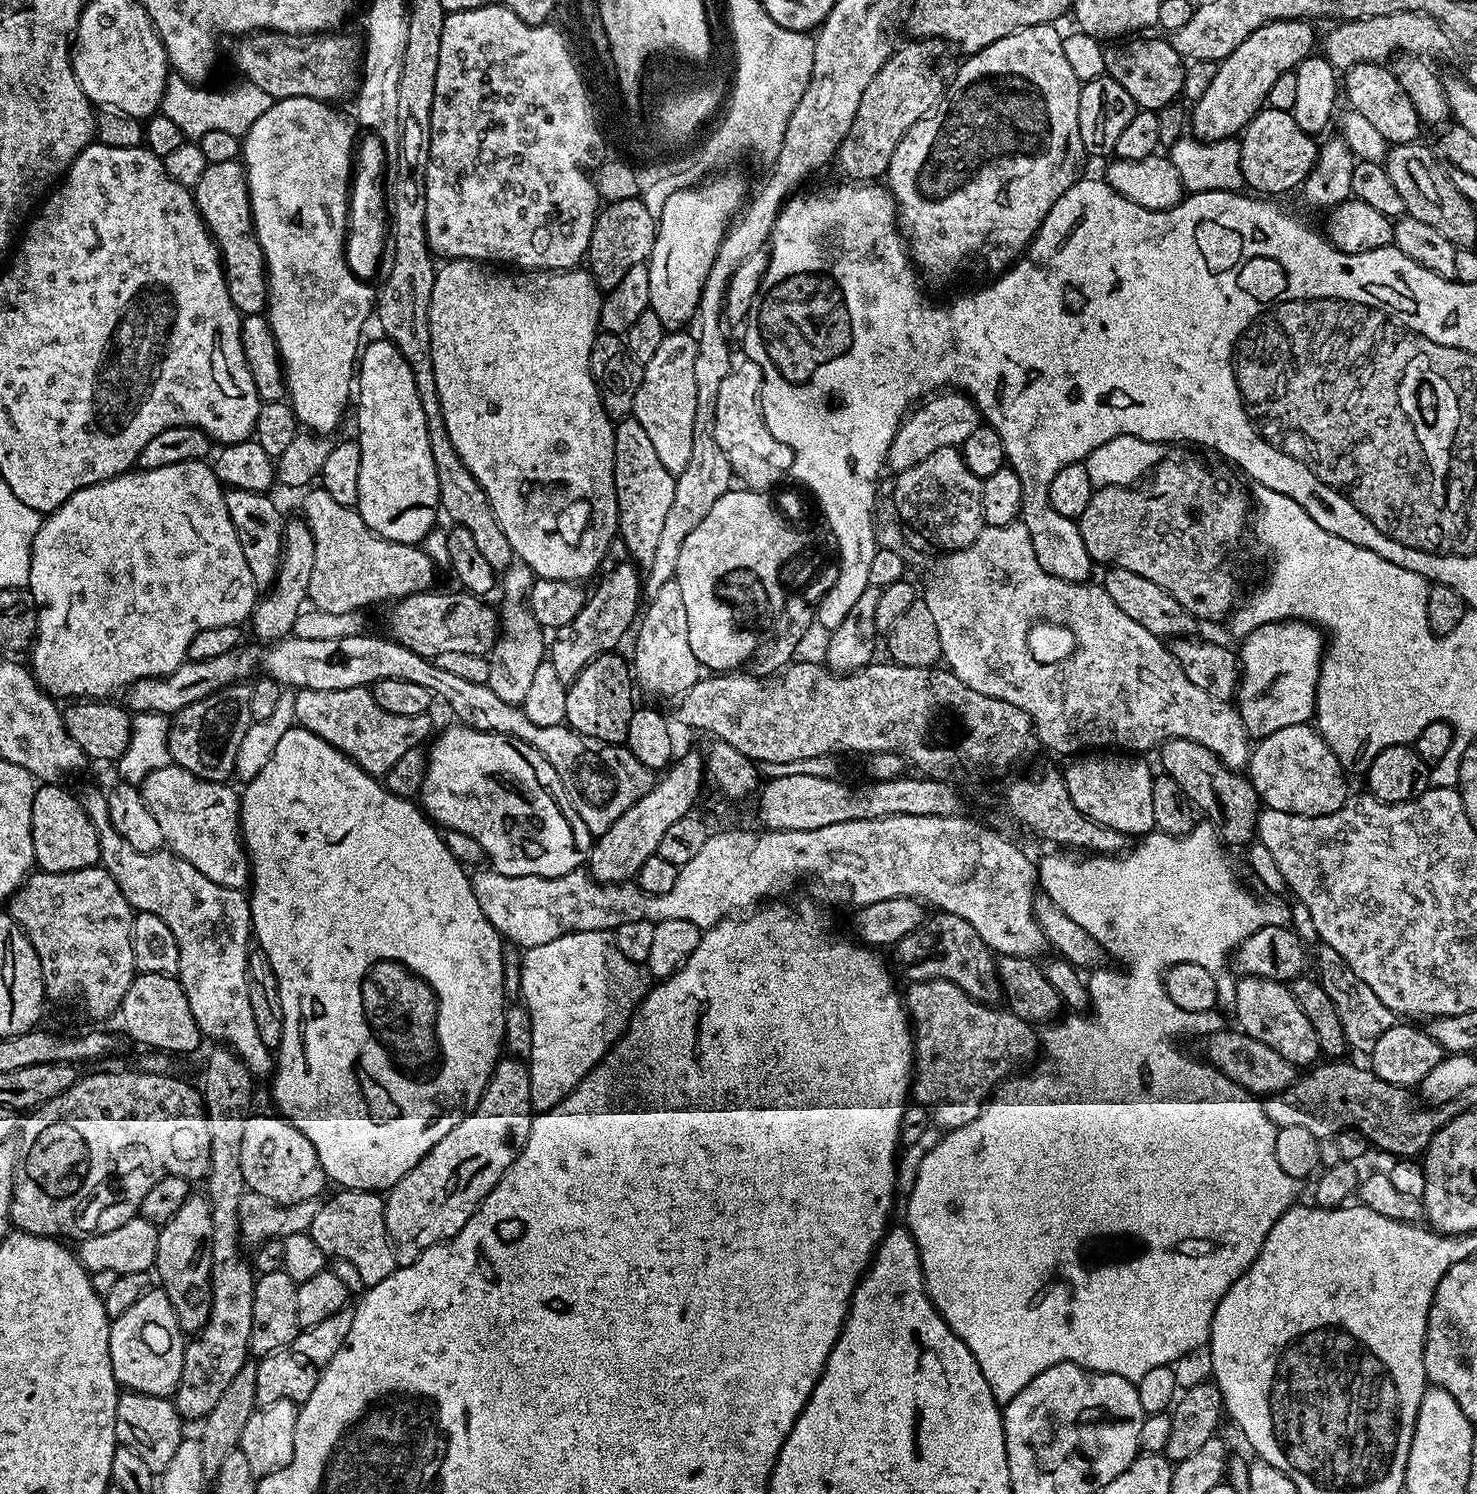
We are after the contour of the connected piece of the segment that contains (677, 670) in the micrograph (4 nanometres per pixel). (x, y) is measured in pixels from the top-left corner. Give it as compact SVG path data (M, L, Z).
M676 579L662 582L658 594L654 594L647 601L642 615L638 620L636 634L636 664L634 660L634 680L652 696L672 696L679 698L690 686L694 686L702 678L702 669L698 658L694 658L694 650L690 650L690 630L686 626L686 605L682 602L682 590Z

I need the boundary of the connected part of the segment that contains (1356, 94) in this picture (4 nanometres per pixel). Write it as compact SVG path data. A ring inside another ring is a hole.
M1359 64L1347 69L1342 76L1342 92L1348 95L1347 107L1362 114L1378 129L1378 134L1386 138L1389 145L1410 144L1417 139L1422 130L1422 123L1415 112L1410 95L1402 90L1402 85L1394 75L1391 67L1379 64Z

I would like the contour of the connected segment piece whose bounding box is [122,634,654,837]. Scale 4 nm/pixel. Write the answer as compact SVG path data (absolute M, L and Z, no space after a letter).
M291 635L267 646L252 642L249 648L241 646L218 658L187 659L178 666L178 670L170 674L135 680L123 689L122 704L132 714L175 714L190 706L190 702L213 696L218 690L247 681L257 673L270 676L281 686L291 686L296 690L368 688L382 678L403 678L406 682L418 682L418 686L426 686L433 697L440 699L441 696L448 703L449 710L456 715L455 719L464 727L477 728L479 732L501 732L507 736L516 736L522 742L534 746L534 750L541 752L550 766L558 770L558 778L562 778L562 786L574 810L578 810L578 818L586 822L586 830L593 837L601 836L615 820L626 814L626 810L630 810L630 806L634 806L634 802L638 802L638 798L652 789L653 769L642 766L642 762L638 762L638 758L634 758L634 754L624 744L607 744L598 738L590 738L569 728L567 723L536 726L530 722L523 707L504 702L498 698L498 694L494 694L494 690L490 690L487 683L469 682L461 676L441 670L435 659L414 654L414 650L406 650L406 646L387 635L368 635L322 640Z

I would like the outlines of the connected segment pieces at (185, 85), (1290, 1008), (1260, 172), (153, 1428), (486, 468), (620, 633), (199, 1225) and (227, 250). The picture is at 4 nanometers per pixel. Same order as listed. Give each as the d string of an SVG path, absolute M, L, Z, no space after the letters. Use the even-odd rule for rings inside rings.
M175 72L171 73L163 94L161 113L173 119L190 140L198 140L206 132L213 130L226 130L227 133L242 138L248 133L250 126L254 126L254 122L258 122L258 118L262 118L262 114L270 110L273 98L266 94L266 90L262 90L262 86L254 86L247 82L239 83L233 88L208 90L204 88L206 86L195 86Z
M1240 976L1236 984L1236 1020L1239 1031L1245 1032L1250 1038L1258 1038L1258 1042L1266 1042L1270 1050L1278 1050L1286 1062L1297 1066L1312 1066L1321 1059L1322 1053L1318 1046L1318 1034L1314 1034L1314 1026L1310 1026L1310 1018L1294 1002L1294 994L1287 983L1279 980L1267 980L1257 976Z
M1263 107L1248 124L1240 140L1242 154L1242 174L1245 185L1256 194L1276 194L1272 192L1288 192L1291 188L1299 189L1312 176L1312 167L1316 164L1318 144L1315 144L1313 133L1302 130L1298 122L1294 122L1291 112Z
M121 1391L116 1398L114 1414L114 1430L116 1443L121 1448L134 1450L138 1458L146 1461L146 1466L154 1473L161 1473L170 1466L170 1458L174 1458L174 1450L178 1450L180 1441L185 1439L186 1432L182 1425L182 1417L175 1403L167 1396L151 1396L141 1392Z
M449 260L443 266L437 267L434 290L430 294L432 365L446 434L450 434L450 442L454 450L458 450L458 458L462 458L470 474L478 478L478 486L486 490L486 498L490 498L490 506L498 518L498 526L502 526L502 534L510 538L515 559L542 580L585 582L584 580L590 579L592 575L595 577L600 572L600 563L607 552L607 547L618 534L616 523L618 506L614 490L614 450L616 449L614 438L616 434L613 421L600 401L600 395L592 377L592 344L600 328L601 299L602 292L595 276L591 271L580 266L559 272L497 270L479 260Z
M631 561L618 564L615 570L602 574L599 580L593 594L591 592L585 599L581 613L566 626L555 629L554 638L550 640L548 659L557 671L558 678L567 685L576 680L594 657L615 651L626 632L631 631L640 612L642 576Z
M190 1194L178 1214L160 1228L154 1272L160 1275L159 1287L170 1298L174 1314L185 1334L195 1334L206 1326L212 1310L212 1204L207 1195Z
M239 159L209 164L198 178L194 189L196 208L208 233L216 241L220 263L224 265L224 281L236 311L244 316L263 313L268 307L268 274L264 267L262 246L252 225L252 207L248 193L248 174Z

